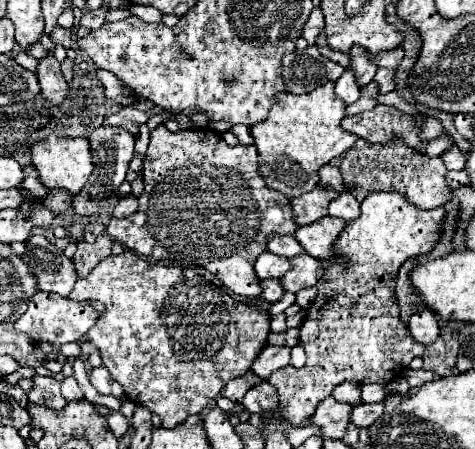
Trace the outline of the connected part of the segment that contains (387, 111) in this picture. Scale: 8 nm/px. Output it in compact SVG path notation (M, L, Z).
M377 104L373 110L369 112L363 112L363 114L355 114L355 116L347 116L343 118L341 126L367 140L369 144L375 144L375 142L389 142L397 136L403 136L405 142L419 150L421 154L423 148L427 148L427 140L423 142L421 140L421 126L415 122L415 118L411 114L405 114L401 110L397 110L395 106L385 106L385 104Z

